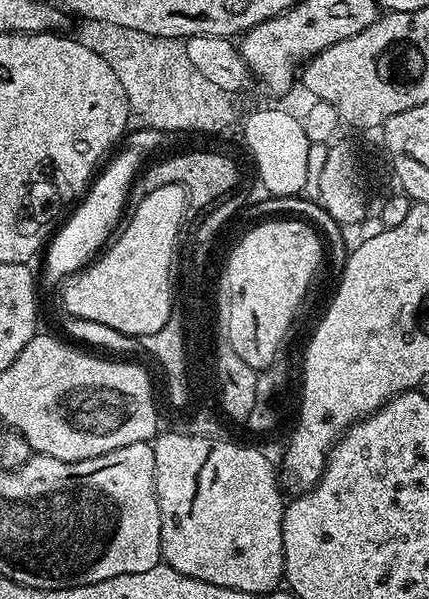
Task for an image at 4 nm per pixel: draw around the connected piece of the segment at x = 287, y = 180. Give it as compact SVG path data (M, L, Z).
M258 109L246 117L246 145L254 156L258 177L270 197L293 197L301 194L304 179L308 179L308 151L311 144L301 120L297 116L294 118L286 109Z

